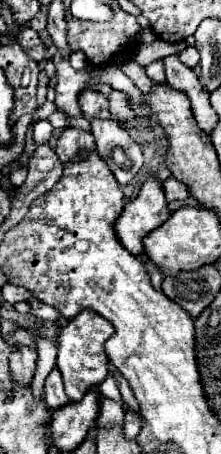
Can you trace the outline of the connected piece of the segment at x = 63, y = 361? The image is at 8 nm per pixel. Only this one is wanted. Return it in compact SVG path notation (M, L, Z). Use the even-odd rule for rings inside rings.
M82 310L76 318L70 318L58 336L58 370L64 376L64 390L72 402L78 402L90 388L104 382L110 372L110 360L104 350L104 342L114 334L114 326L100 318L94 310Z

